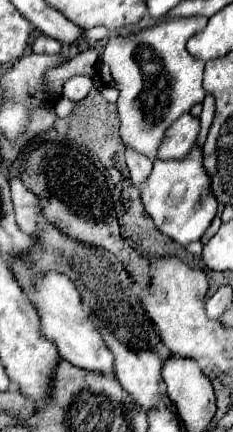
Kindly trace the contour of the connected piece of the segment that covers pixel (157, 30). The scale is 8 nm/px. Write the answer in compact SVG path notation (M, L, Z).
M191 16L191 18L179 18L179 20L167 20L167 22L159 22L157 26L143 30L143 34L135 34L129 38L121 38L121 36L113 36L109 38L105 50L103 50L103 60L99 62L99 76L103 80L103 84L113 86L119 90L119 98L117 98L117 108L119 108L119 118L121 118L121 140L127 148L147 156L149 160L157 158L157 150L165 140L165 132L167 128L185 112L191 110L191 106L201 104L205 98L203 92L203 62L191 58L191 54L187 52L185 44L191 36L199 34L207 24L207 18L203 16Z

